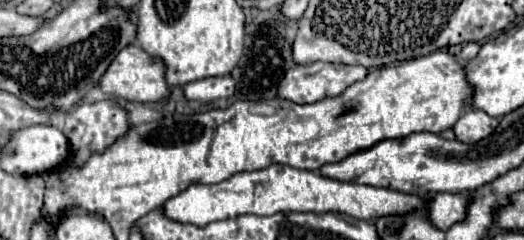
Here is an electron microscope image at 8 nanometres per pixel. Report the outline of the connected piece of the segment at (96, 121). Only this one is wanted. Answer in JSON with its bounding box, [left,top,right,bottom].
[64,98,130,166]

